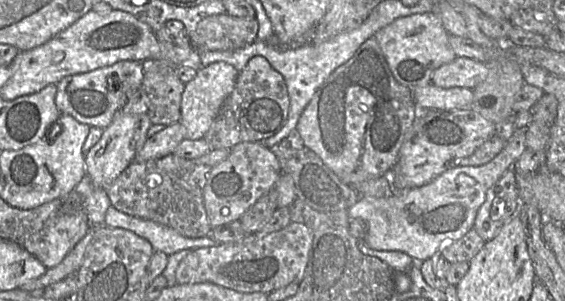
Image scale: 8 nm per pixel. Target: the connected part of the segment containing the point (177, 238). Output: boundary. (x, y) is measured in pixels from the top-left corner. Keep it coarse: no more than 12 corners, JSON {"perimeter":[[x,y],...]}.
{"perimeter":[[112,205],[103,225],[132,231],[168,256],[220,244],[211,235],[189,238]]}

